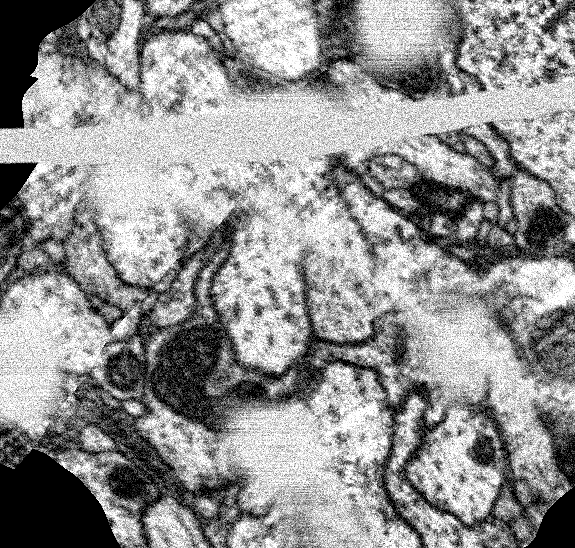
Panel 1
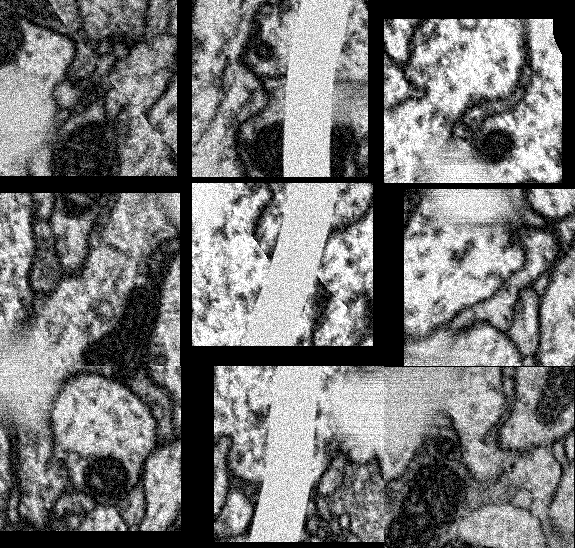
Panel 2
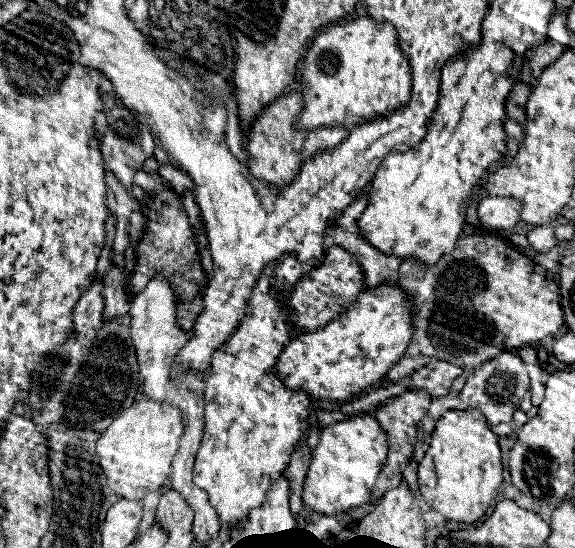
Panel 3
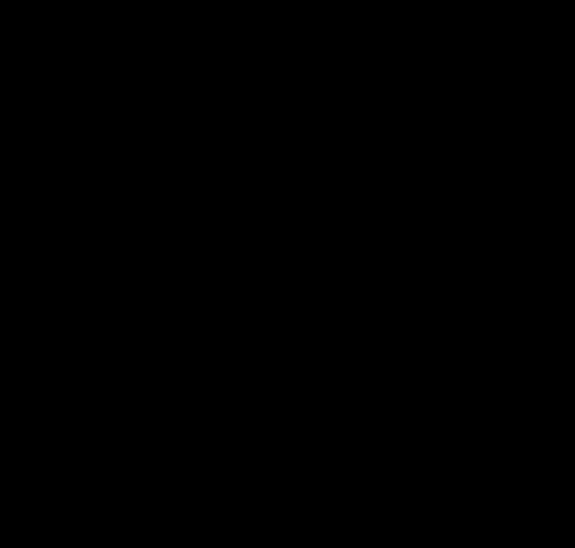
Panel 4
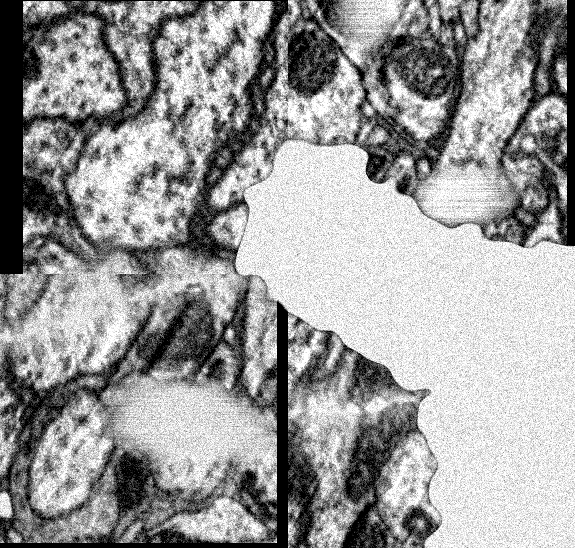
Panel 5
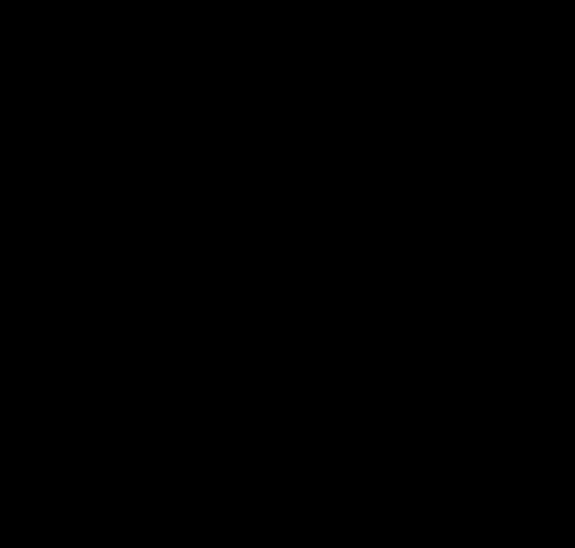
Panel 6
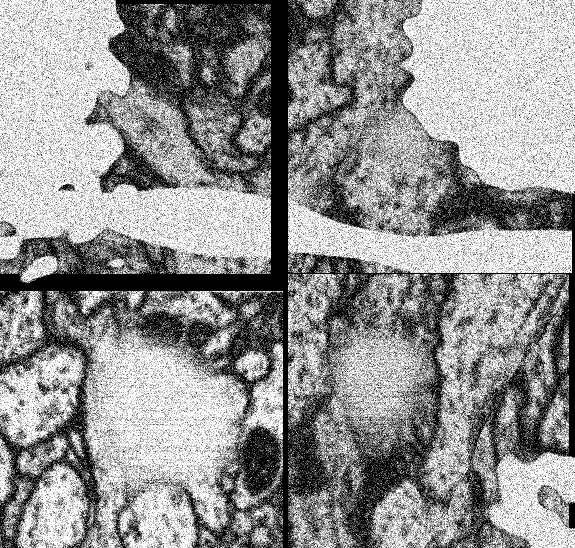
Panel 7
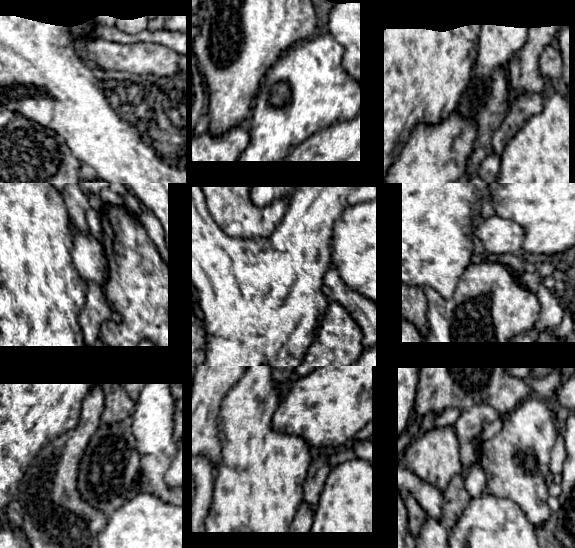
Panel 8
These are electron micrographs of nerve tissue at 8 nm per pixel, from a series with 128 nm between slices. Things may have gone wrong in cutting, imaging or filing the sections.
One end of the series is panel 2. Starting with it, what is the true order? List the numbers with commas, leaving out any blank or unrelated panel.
2, 5, 1, 3, 8, 7

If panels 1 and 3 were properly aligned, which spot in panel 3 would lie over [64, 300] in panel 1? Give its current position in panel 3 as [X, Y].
[437, 464]

